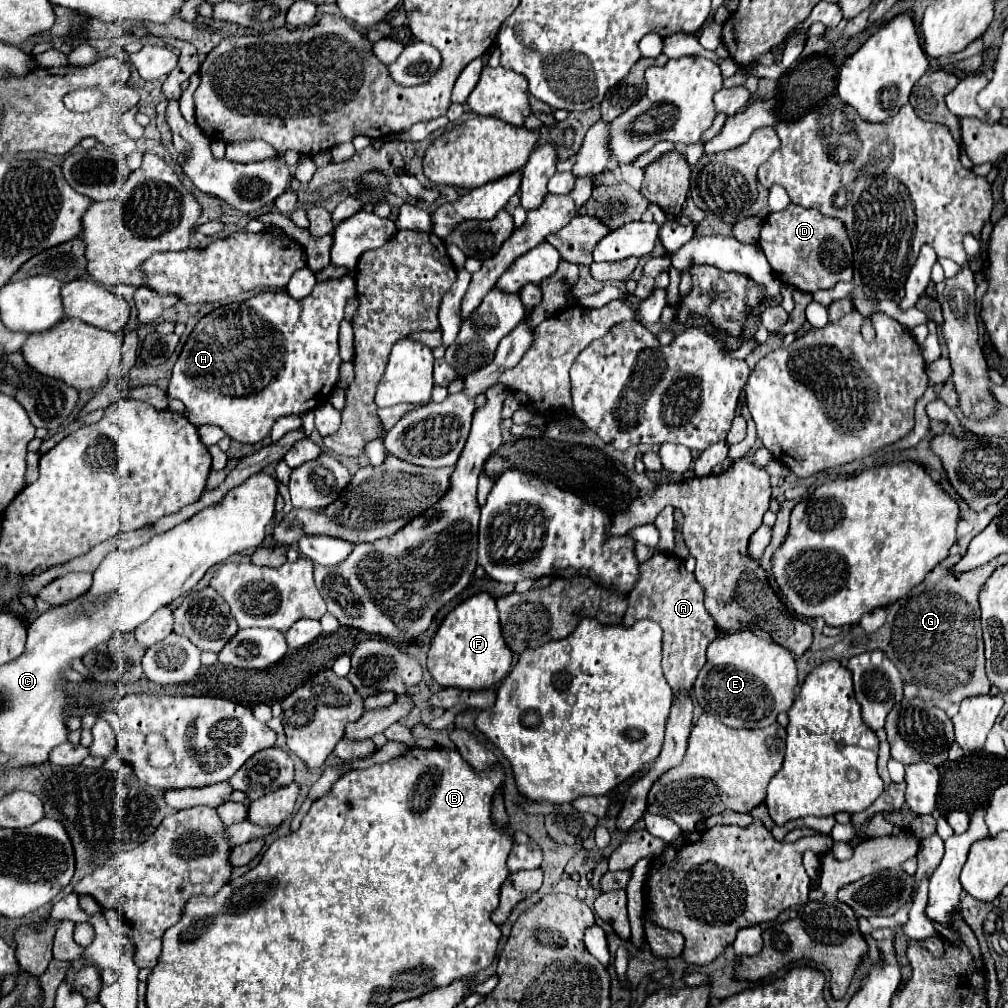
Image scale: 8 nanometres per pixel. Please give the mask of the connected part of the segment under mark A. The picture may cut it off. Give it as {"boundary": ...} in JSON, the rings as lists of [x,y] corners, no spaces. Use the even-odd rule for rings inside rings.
{"boundary":[[[654,552],[652,558],[640,564],[640,574],[634,588],[628,594],[628,610],[624,614],[624,626],[632,626],[636,620],[650,618],[660,624],[662,636],[662,668],[666,682],[674,692],[692,690],[696,674],[706,662],[706,648],[716,638],[716,622],[704,608],[704,590],[696,582],[694,574],[686,572],[684,562],[666,552]]]}

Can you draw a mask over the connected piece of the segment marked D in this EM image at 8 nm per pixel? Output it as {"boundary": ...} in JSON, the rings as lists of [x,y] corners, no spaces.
{"boundary":[[[790,204],[780,212],[772,212],[764,228],[760,232],[760,246],[776,272],[776,276],[784,282],[790,284],[802,292],[814,294],[816,290],[830,290],[834,288],[836,282],[842,280],[852,280],[852,244],[848,242],[848,236],[844,234],[844,224],[836,218],[824,218],[818,210],[806,210],[802,206]]]}

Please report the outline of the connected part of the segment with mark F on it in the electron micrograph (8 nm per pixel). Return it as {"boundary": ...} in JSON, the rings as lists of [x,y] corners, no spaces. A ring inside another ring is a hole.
{"boundary":[[[488,592],[474,594],[458,608],[454,608],[438,628],[436,636],[430,642],[428,652],[428,670],[432,678],[448,688],[462,688],[462,690],[484,690],[500,684],[504,676],[510,672],[512,666],[512,650],[506,646],[500,622],[496,600]]]}

